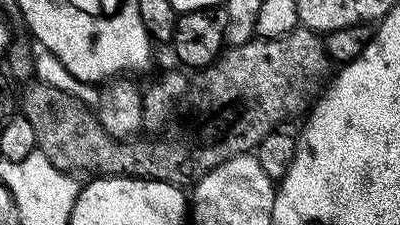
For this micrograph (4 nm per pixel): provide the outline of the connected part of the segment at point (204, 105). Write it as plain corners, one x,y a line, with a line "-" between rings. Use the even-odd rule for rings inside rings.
297,28
293,30
289,35
284,37
278,37
277,39
252,39
245,42
243,45
230,46
220,56
219,60
208,65
206,69
202,70
198,74
199,77
190,82
187,90
187,96
185,98
186,104
191,104
195,110
191,113
191,141
163,141
160,145
154,145
151,141
139,141
134,143
124,143
122,140
115,140
109,134
102,129
101,123
98,121
96,114
92,112
88,106
84,105
82,101
79,101
75,97
70,97
62,87
57,85
47,85
44,81
35,79
30,83
32,85
22,86
21,89
21,112
25,115
25,119
29,119
29,124
33,127
33,132
37,134
37,143
39,144
38,152
44,153
49,159
49,163
53,163
57,168
64,171
79,171
75,169
92,169
92,174
95,175
126,175
128,177
146,177
153,181
167,181
171,185
182,186
183,181
188,183
194,182
200,177
204,177
210,169
215,169
221,163
225,163
231,157
236,157
238,153
249,153
258,150
261,139
265,139
265,135
269,135
271,129
275,129
278,125
290,122
291,117
295,117
306,114
310,110
313,102
318,98
319,94
323,92
325,86
329,81
329,74
332,72
333,62
330,57
327,56
325,47
323,46
323,37
316,33
313,29

